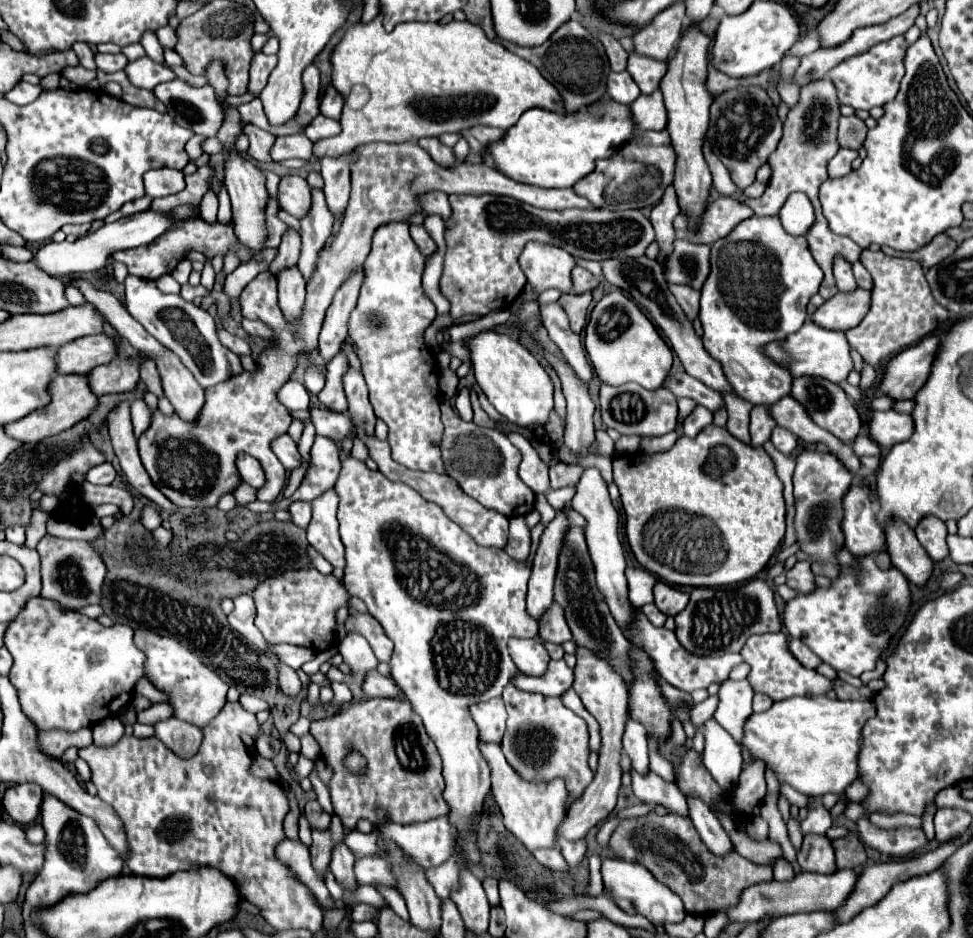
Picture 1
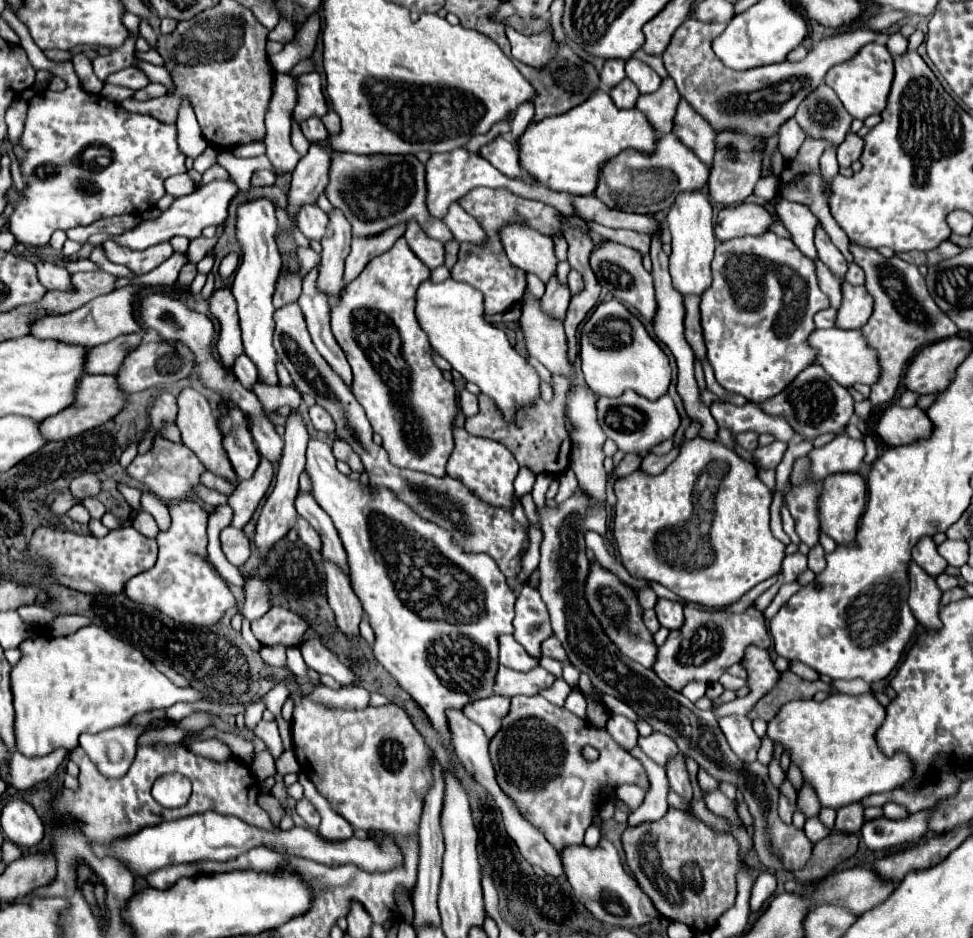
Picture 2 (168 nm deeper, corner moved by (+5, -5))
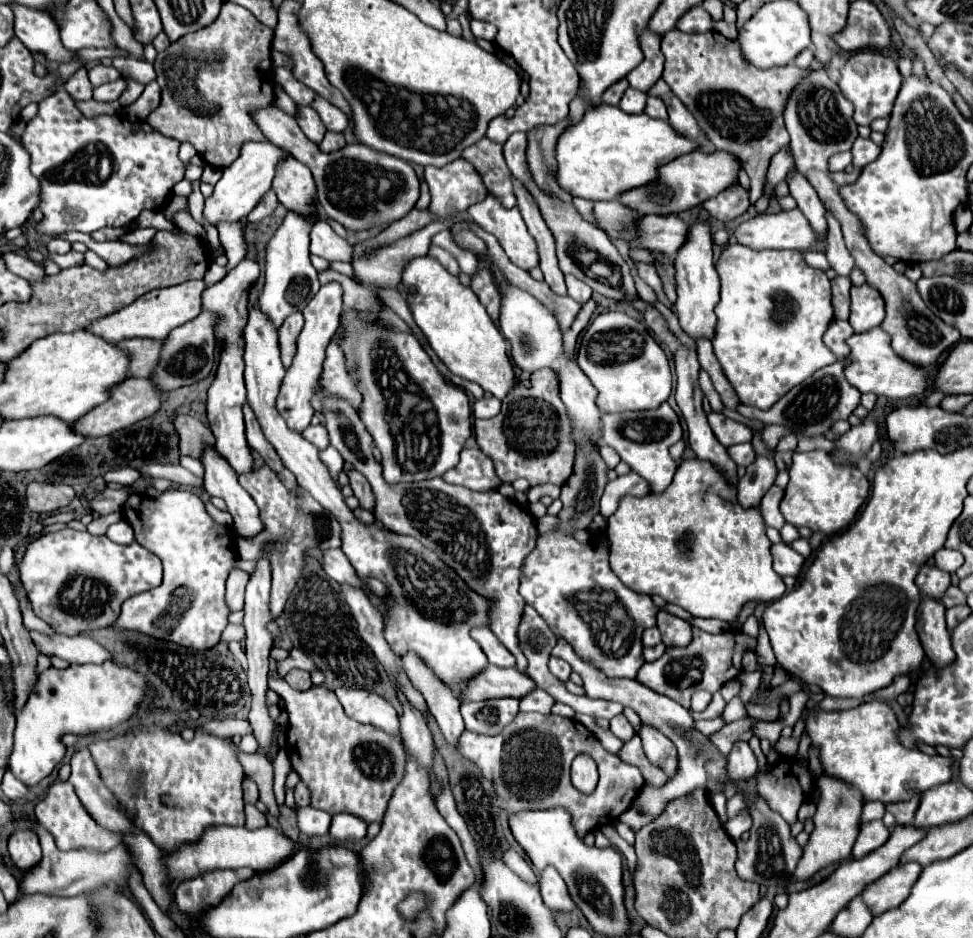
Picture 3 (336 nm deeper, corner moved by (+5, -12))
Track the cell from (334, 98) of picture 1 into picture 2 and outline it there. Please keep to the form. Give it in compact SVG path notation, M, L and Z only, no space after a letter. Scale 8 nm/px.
M330 111L328 115L324 115L324 117L322 117L322 123L326 125L328 135L336 135L336 133L340 131L340 119L338 119L338 115L336 115L334 111Z

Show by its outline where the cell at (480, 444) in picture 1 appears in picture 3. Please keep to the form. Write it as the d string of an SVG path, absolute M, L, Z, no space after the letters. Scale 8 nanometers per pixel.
M464 448L460 452L460 462L442 476L450 484L458 484L470 490L488 492L498 490L502 480L494 470L494 462L480 448Z

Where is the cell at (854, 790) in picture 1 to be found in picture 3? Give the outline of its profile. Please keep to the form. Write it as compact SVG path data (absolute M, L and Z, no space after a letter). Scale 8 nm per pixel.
M922 794L914 796L914 798L908 800L908 802L896 802L896 804L894 804L896 824L910 824L910 822L912 822L912 818L914 818L918 806L920 806L920 798L922 798Z

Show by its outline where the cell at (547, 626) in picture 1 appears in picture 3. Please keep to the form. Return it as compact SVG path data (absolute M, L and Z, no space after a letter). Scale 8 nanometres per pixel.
M552 656L550 658L550 662L548 662L548 668L550 668L550 672L558 678L558 680L568 680L568 676L570 676L570 666L568 666L568 662L564 662L562 658L556 658L556 656Z

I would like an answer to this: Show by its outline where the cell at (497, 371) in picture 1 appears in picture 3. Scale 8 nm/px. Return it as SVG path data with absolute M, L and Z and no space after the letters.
M430 256L414 258L402 274L402 284L416 286L416 296L408 294L410 310L432 350L448 366L448 370L460 378L480 384L494 398L504 400L516 386L514 364L508 358L506 338L486 314L478 296Z

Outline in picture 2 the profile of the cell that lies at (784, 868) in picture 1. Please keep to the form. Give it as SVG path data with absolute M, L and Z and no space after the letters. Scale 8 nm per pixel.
M762 871L752 887L752 895L750 895L750 915L758 913L756 905L762 907L766 903L766 899L770 899L776 891L776 877L768 871Z

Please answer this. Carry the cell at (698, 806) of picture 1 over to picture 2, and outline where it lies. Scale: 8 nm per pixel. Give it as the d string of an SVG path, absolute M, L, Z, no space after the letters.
M674 755L668 759L666 763L666 775L668 775L668 781L670 781L670 787L682 795L686 801L692 799L692 781L690 781L690 775L688 775L688 769L686 769L686 761L684 761L684 755Z

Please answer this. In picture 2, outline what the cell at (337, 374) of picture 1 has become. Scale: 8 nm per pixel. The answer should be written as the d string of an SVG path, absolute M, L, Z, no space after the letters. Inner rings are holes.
M314 407L314 409L310 409L310 419L312 419L312 425L318 429L318 431L324 431L324 433L334 433L334 421L330 419L330 415L324 411L324 409L320 409L320 407ZM314 409L318 409L318 413L312 413Z

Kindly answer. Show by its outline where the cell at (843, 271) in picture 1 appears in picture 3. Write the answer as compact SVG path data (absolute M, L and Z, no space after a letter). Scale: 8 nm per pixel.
M796 174L792 180L788 180L788 186L790 186L790 196L796 200L798 208L808 218L812 230L822 240L826 236L826 218L824 218L824 206L820 202L816 190L802 174Z

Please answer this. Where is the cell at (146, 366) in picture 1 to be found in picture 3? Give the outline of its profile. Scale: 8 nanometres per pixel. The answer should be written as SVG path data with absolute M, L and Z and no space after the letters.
M176 414L172 418L172 424L174 424L176 434L178 434L180 454L200 458L204 442L214 446L214 436L212 436L210 428L204 426L200 420L196 420L196 418L188 416L188 414Z

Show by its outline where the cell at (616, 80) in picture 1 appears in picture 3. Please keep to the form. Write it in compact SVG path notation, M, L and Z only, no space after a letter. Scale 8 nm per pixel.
M628 88L618 104L620 110L624 110L626 114L642 114L644 112L644 106L646 106L646 94L644 92L638 92L634 88Z

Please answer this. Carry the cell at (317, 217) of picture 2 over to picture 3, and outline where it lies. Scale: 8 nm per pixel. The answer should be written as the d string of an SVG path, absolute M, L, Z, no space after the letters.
M318 220L310 232L310 252L332 260L352 260L352 246L340 238L324 220Z

